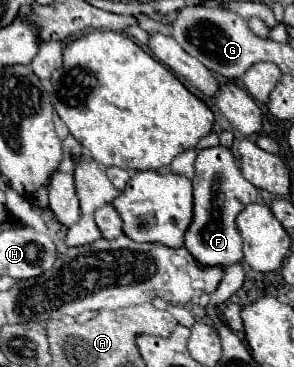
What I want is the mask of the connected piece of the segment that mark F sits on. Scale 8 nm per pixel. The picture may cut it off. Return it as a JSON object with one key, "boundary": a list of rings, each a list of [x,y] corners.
{"boundary":[[[217,145],[209,149],[201,149],[195,161],[195,177],[193,177],[193,223],[185,233],[185,247],[201,265],[221,265],[227,267],[243,259],[241,237],[235,225],[237,215],[259,197],[259,189],[251,185],[235,165],[231,149]]]}

